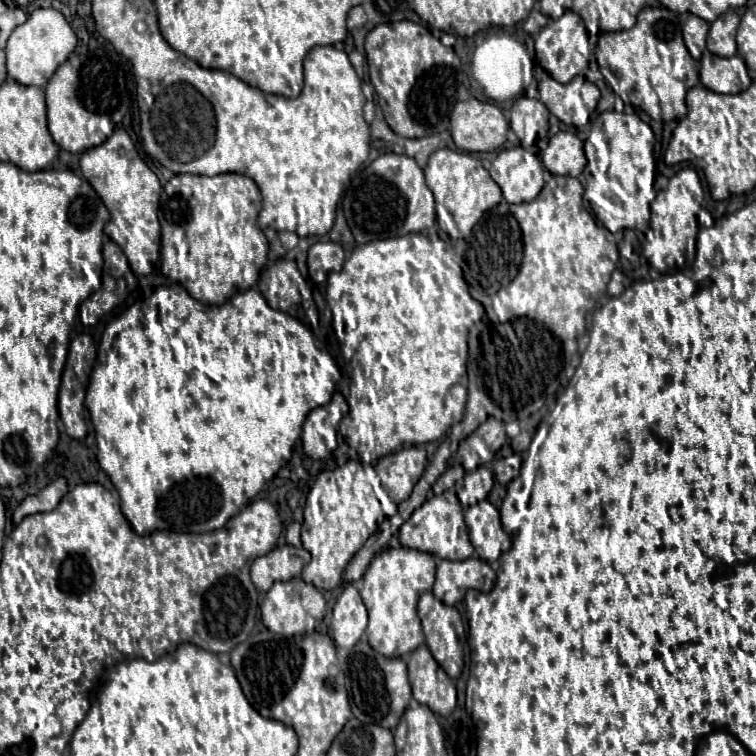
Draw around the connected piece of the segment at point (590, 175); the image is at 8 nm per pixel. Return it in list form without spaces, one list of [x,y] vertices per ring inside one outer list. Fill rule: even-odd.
[[[605,111],[592,124],[591,133],[584,142],[587,164],[583,171],[583,196],[585,200],[589,200],[595,218],[613,234],[625,228],[641,232],[649,230],[649,214],[651,214],[649,204],[656,197],[653,146],[655,146],[653,130],[637,114]]]

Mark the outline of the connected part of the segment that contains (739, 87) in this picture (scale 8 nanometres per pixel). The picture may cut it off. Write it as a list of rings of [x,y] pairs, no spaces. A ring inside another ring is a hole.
[[[705,50],[701,56],[699,76],[701,84],[717,94],[739,94],[753,82],[743,58],[719,58],[709,50]]]

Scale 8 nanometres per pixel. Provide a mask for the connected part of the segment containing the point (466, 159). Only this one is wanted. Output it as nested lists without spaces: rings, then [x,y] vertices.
[[[449,148],[433,152],[425,166],[425,180],[437,202],[435,212],[438,225],[453,240],[467,238],[479,218],[503,198],[499,186],[483,168],[481,160],[467,152],[455,152]]]

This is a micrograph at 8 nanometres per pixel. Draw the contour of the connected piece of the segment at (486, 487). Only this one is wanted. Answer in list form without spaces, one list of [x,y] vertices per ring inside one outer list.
[[[481,466],[465,474],[463,482],[457,484],[457,497],[463,506],[472,506],[486,499],[494,485],[494,476],[487,466]]]

